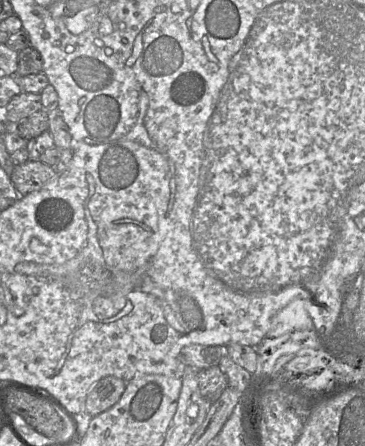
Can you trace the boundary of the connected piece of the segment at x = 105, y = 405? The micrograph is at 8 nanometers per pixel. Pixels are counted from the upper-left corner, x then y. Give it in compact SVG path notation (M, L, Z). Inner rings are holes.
M107 376L97 381L89 390L84 411L96 416L112 407L126 388L126 382L115 376Z

